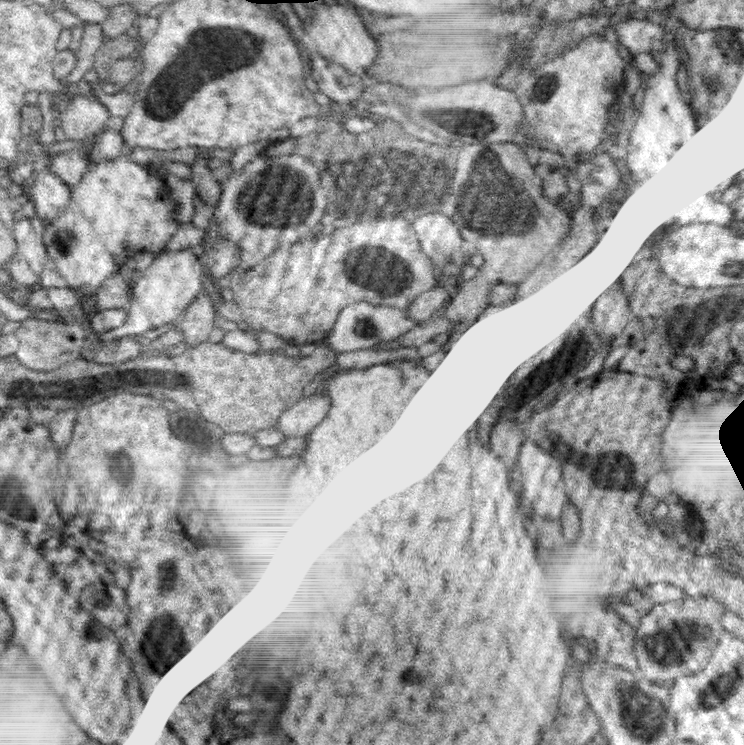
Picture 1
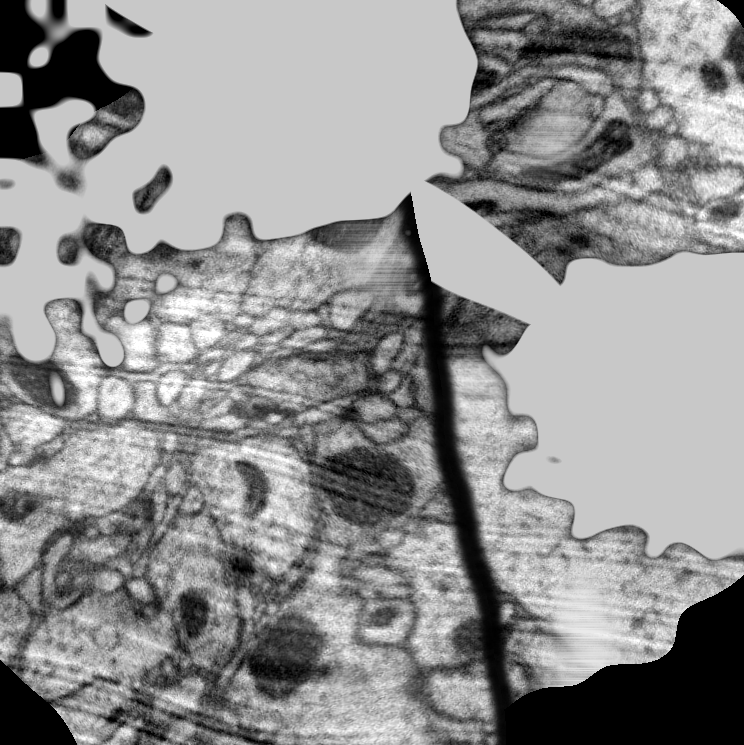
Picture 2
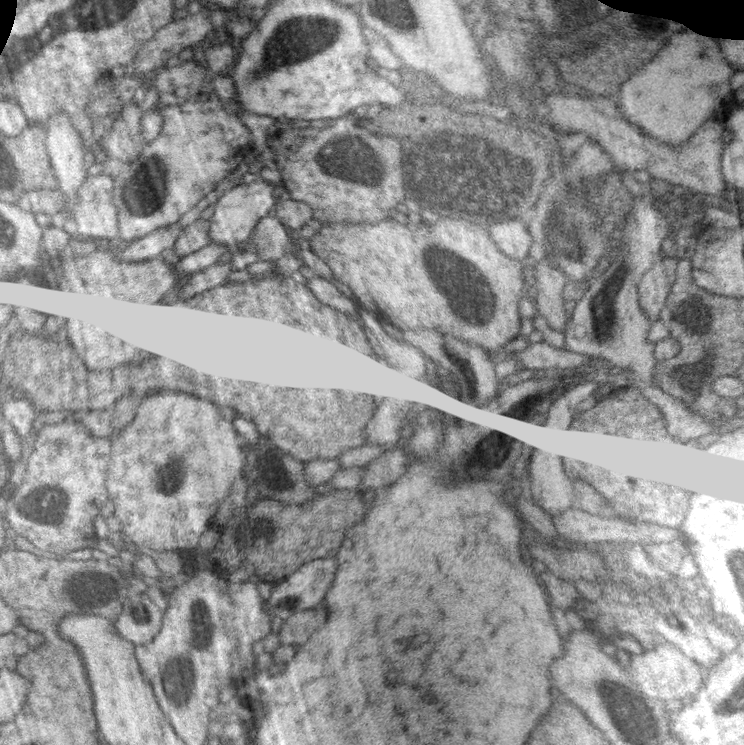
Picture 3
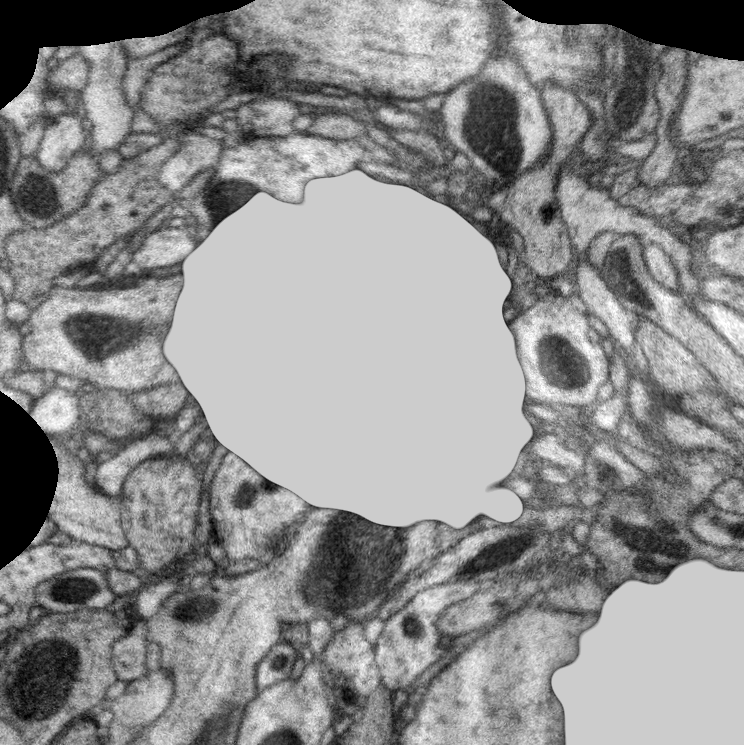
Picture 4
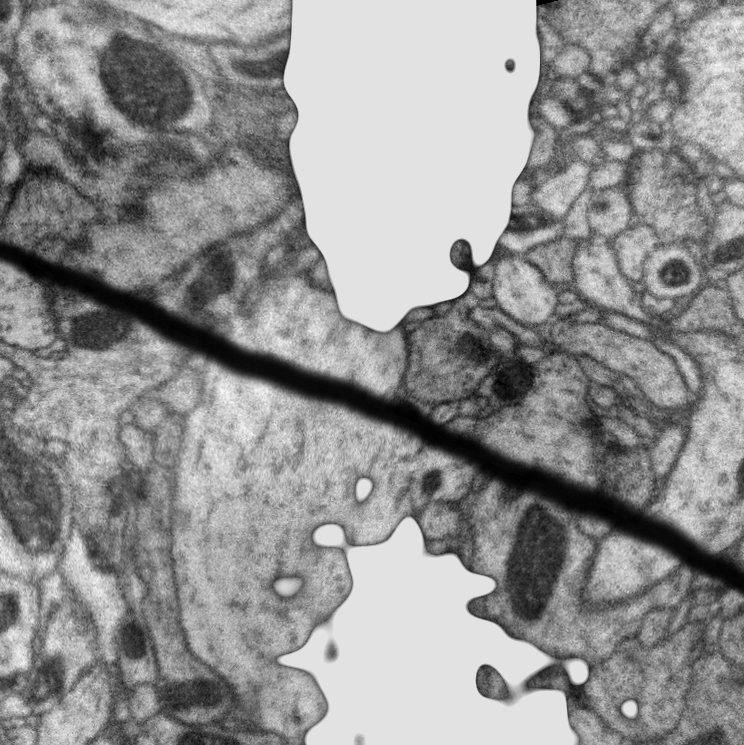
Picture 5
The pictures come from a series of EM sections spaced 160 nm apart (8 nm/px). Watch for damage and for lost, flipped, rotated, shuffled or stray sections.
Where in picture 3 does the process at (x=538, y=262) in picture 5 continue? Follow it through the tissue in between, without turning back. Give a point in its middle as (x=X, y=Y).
(x=194, y=238)

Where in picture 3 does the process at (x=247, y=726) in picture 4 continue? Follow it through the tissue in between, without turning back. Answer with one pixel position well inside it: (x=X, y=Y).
(x=208, y=631)

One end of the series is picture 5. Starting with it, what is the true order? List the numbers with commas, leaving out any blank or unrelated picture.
5, 1, 3, 2, 4

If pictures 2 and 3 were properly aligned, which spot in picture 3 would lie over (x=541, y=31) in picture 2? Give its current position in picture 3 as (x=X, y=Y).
(x=678, y=363)

